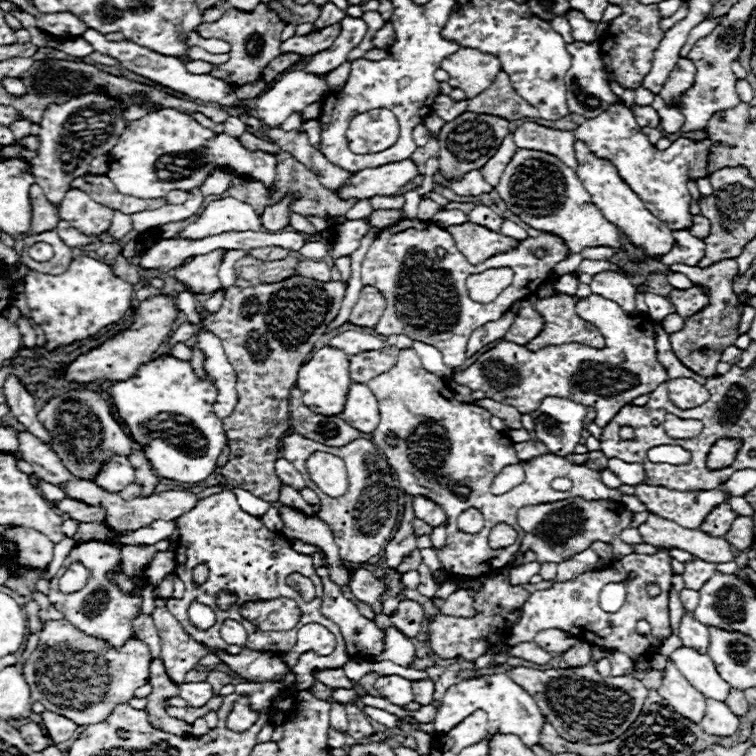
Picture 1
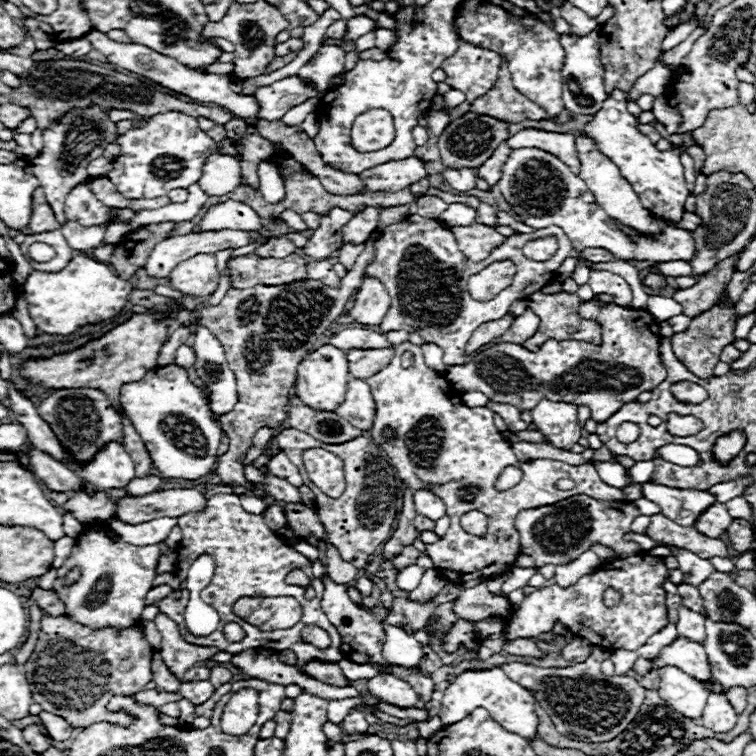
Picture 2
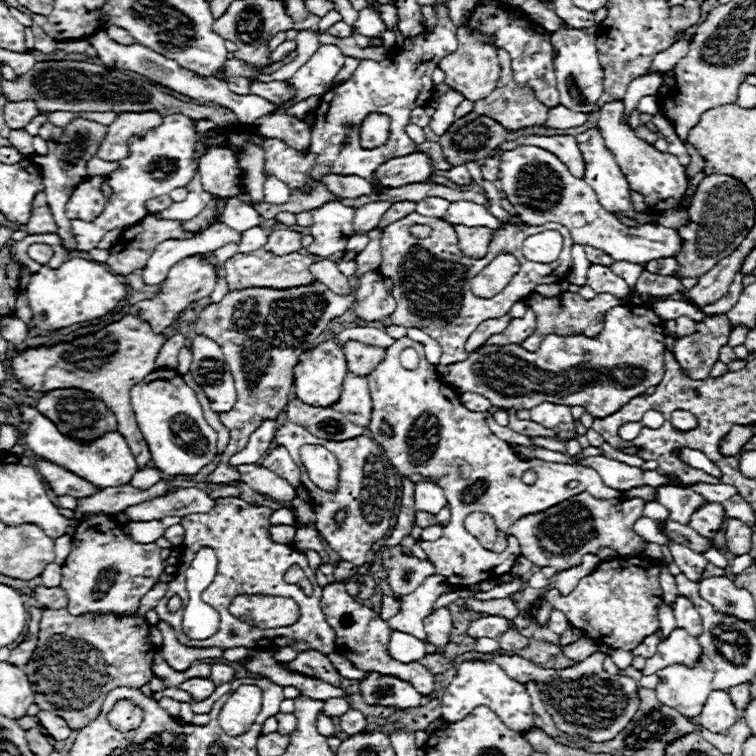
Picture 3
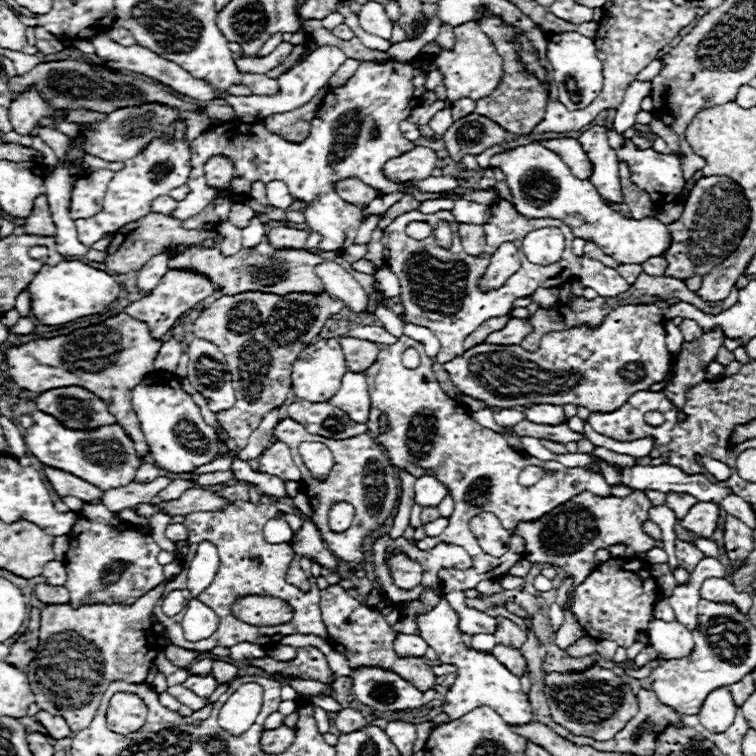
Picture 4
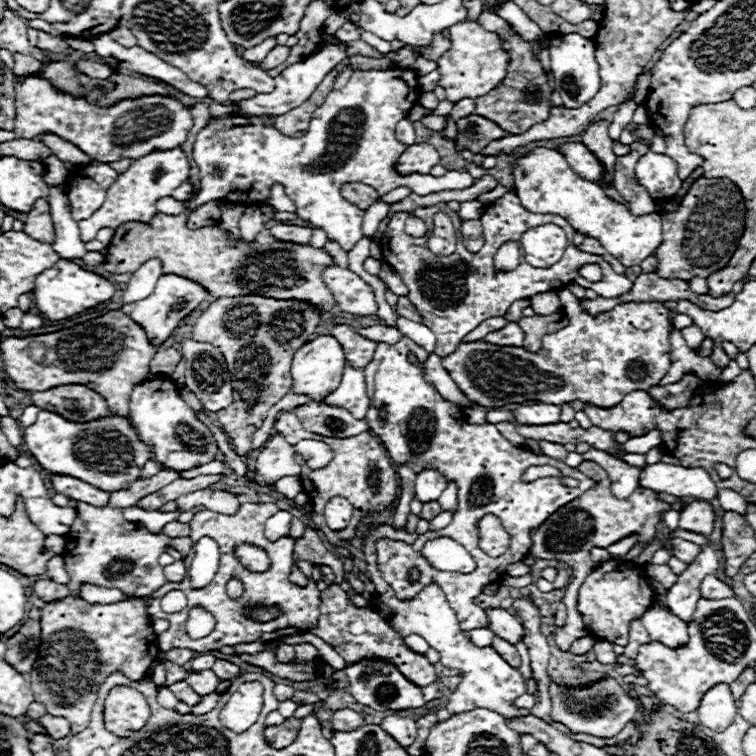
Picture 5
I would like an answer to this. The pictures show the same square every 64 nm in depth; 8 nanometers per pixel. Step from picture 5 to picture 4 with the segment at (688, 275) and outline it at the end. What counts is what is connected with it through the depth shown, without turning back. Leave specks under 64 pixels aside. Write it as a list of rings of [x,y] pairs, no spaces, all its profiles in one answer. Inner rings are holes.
[[[728,176],[700,178],[686,198],[682,218],[668,226],[672,234],[672,246],[668,248],[668,252],[664,252],[664,258],[668,260],[666,276],[680,280],[706,276],[714,266],[718,266],[736,250],[748,228],[748,222],[748,198],[744,196],[740,184],[732,182]]]

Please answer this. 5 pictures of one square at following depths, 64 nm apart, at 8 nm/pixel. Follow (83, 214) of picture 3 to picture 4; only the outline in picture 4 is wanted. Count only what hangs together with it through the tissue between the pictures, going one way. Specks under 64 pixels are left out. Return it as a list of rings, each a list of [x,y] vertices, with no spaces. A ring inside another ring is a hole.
[[[98,170],[80,176],[72,188],[70,200],[70,216],[76,218],[90,218],[102,210],[102,200],[106,194],[106,186],[112,180],[112,170]]]

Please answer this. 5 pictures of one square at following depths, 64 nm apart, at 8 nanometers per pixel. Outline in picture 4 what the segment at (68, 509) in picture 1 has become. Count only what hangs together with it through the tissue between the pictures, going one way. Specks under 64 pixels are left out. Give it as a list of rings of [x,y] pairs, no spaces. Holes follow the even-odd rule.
[[[166,476],[156,478],[150,484],[126,484],[124,488],[110,488],[108,492],[104,492],[104,496],[96,502],[90,504],[104,504],[110,512],[120,512],[124,508],[134,508],[136,504],[144,504],[150,502],[160,490],[164,490],[172,480]]]

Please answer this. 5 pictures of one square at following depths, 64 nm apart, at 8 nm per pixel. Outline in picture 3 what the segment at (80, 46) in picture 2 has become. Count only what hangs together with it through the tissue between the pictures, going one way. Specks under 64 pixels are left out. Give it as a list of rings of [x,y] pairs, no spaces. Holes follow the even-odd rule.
[[[66,40],[66,42],[58,42],[58,48],[68,52],[68,54],[84,54],[86,48],[90,46],[88,40]]]

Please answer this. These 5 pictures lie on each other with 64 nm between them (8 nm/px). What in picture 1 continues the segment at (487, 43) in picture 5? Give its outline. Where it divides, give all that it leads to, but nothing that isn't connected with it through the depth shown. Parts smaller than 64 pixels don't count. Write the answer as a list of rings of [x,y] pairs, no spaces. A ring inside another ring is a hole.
[[[462,46],[460,52],[442,60],[442,70],[450,74],[452,88],[462,88],[468,98],[474,98],[494,82],[502,68],[496,56]]]

